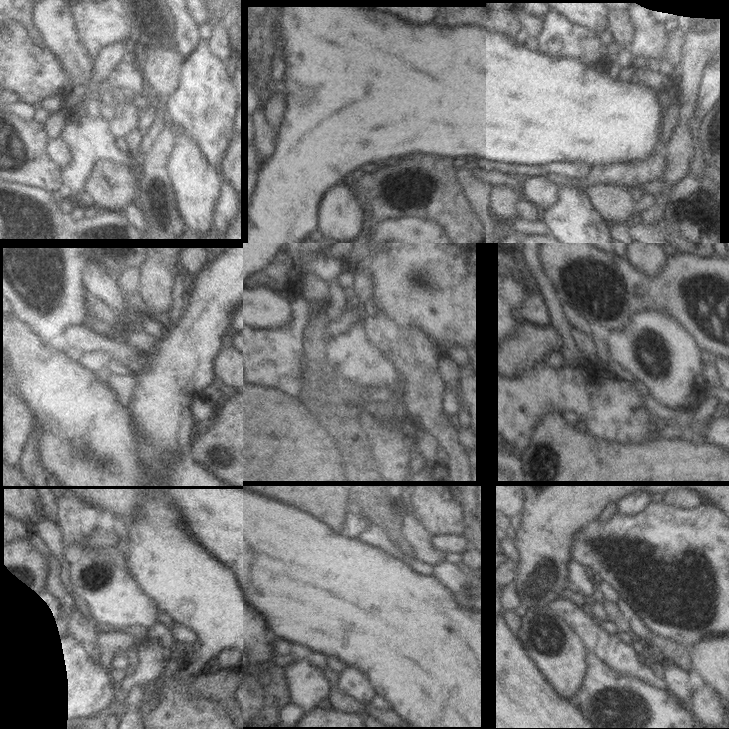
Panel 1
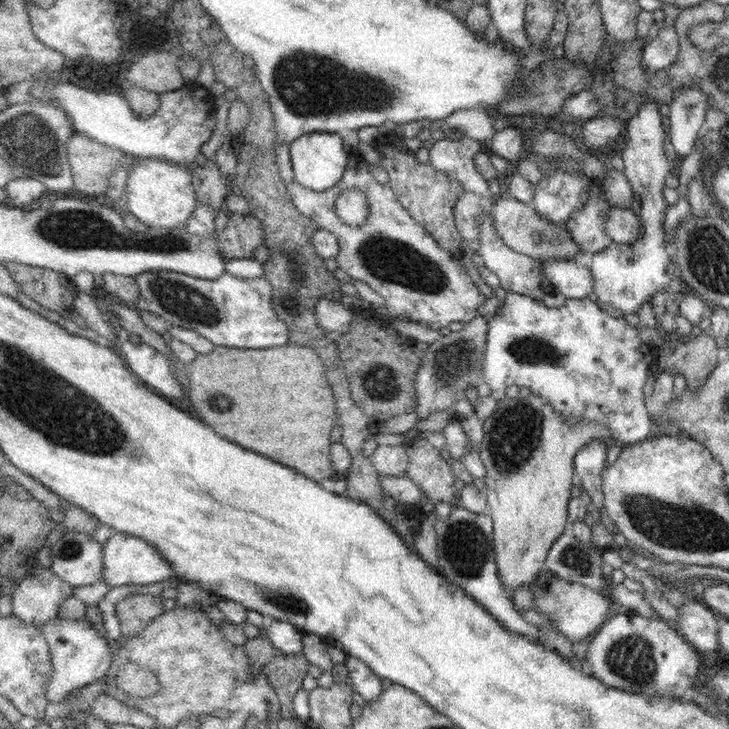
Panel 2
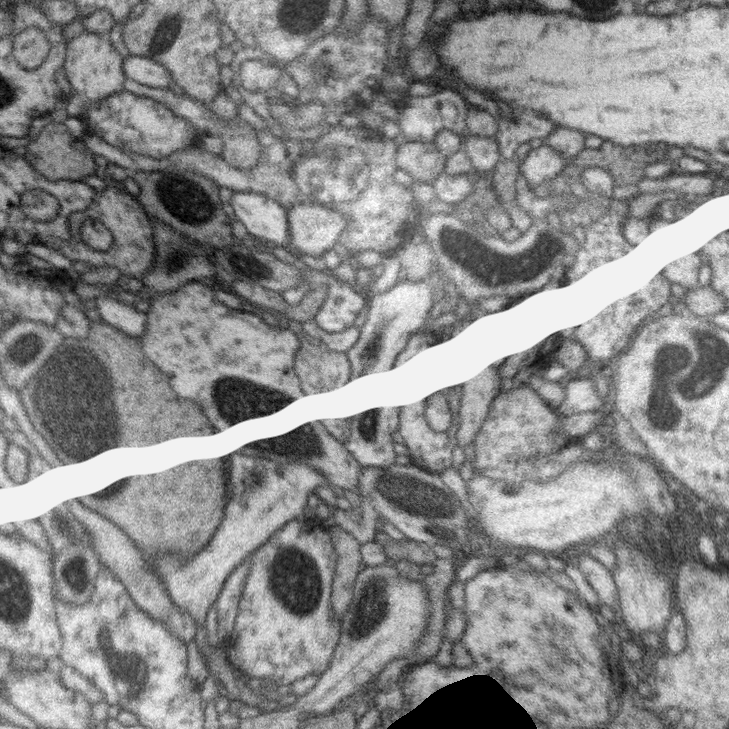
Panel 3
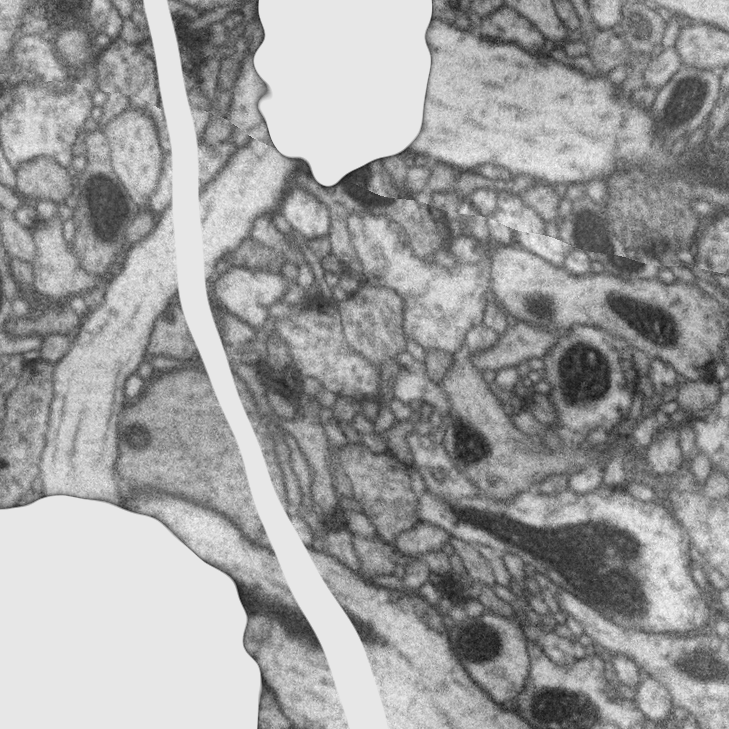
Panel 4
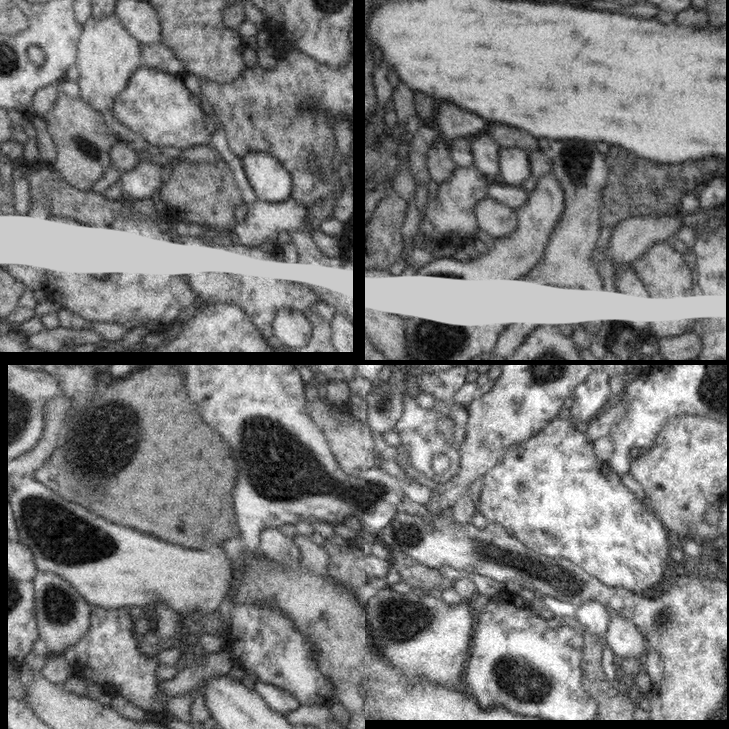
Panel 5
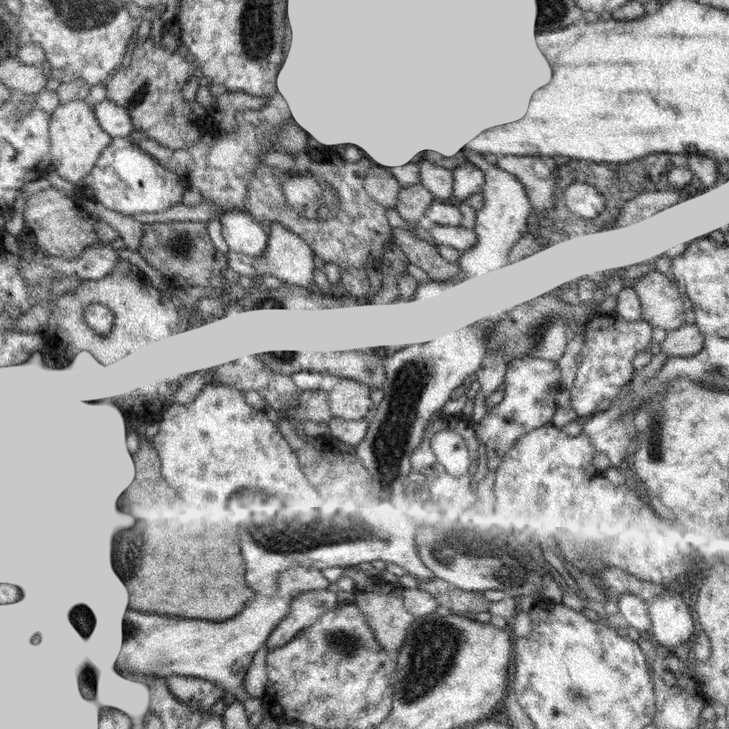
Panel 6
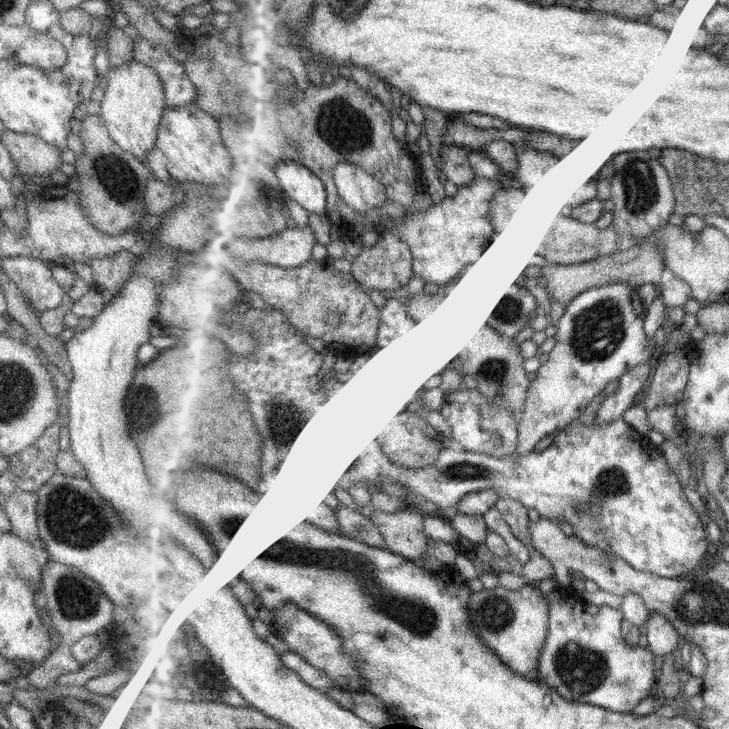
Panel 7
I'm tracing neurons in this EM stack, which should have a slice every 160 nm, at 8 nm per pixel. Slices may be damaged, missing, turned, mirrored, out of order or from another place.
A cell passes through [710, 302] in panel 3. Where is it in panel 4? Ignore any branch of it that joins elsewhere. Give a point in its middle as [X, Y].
[693, 396]

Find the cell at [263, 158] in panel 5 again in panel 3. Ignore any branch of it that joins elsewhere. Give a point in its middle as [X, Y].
[265, 219]

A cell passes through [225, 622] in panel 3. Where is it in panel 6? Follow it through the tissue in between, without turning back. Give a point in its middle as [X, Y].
[310, 605]

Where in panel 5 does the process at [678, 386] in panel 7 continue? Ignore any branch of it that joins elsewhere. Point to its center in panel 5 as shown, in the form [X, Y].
[547, 489]

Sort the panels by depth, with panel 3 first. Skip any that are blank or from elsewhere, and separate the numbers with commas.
3, 6, 5, 7, 4, 1, 2

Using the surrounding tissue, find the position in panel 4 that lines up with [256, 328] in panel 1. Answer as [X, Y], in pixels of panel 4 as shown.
[226, 306]

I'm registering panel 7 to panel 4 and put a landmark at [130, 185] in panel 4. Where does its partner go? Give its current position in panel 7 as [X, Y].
[134, 156]

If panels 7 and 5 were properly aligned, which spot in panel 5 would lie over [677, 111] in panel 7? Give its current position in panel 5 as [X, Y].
[613, 93]

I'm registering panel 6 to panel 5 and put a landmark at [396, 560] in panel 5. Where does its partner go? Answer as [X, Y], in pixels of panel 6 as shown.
[439, 585]

